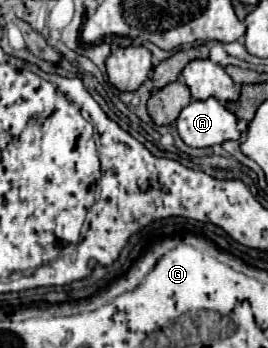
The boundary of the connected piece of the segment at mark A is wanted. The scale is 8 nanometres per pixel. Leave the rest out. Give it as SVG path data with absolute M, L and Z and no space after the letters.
M215 98L193 100L181 110L175 122L181 140L191 148L211 148L229 140L239 140L237 118Z

